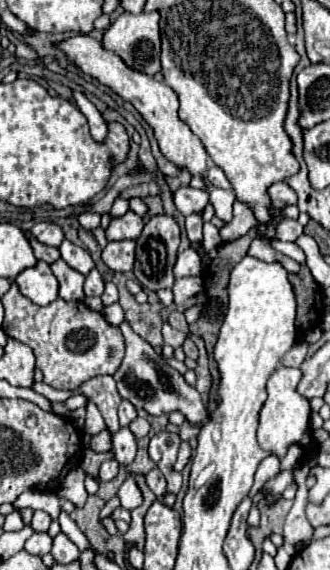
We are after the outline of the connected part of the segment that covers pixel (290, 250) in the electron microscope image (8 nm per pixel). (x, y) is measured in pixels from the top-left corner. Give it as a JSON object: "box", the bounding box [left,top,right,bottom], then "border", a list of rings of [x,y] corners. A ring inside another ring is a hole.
{"box":[270,242,306,264],"border":[[[270,242],[270,245],[274,250],[290,257],[298,264],[306,264],[306,256],[304,256],[304,252],[296,244],[292,244],[292,242],[286,242],[286,244]]]}

